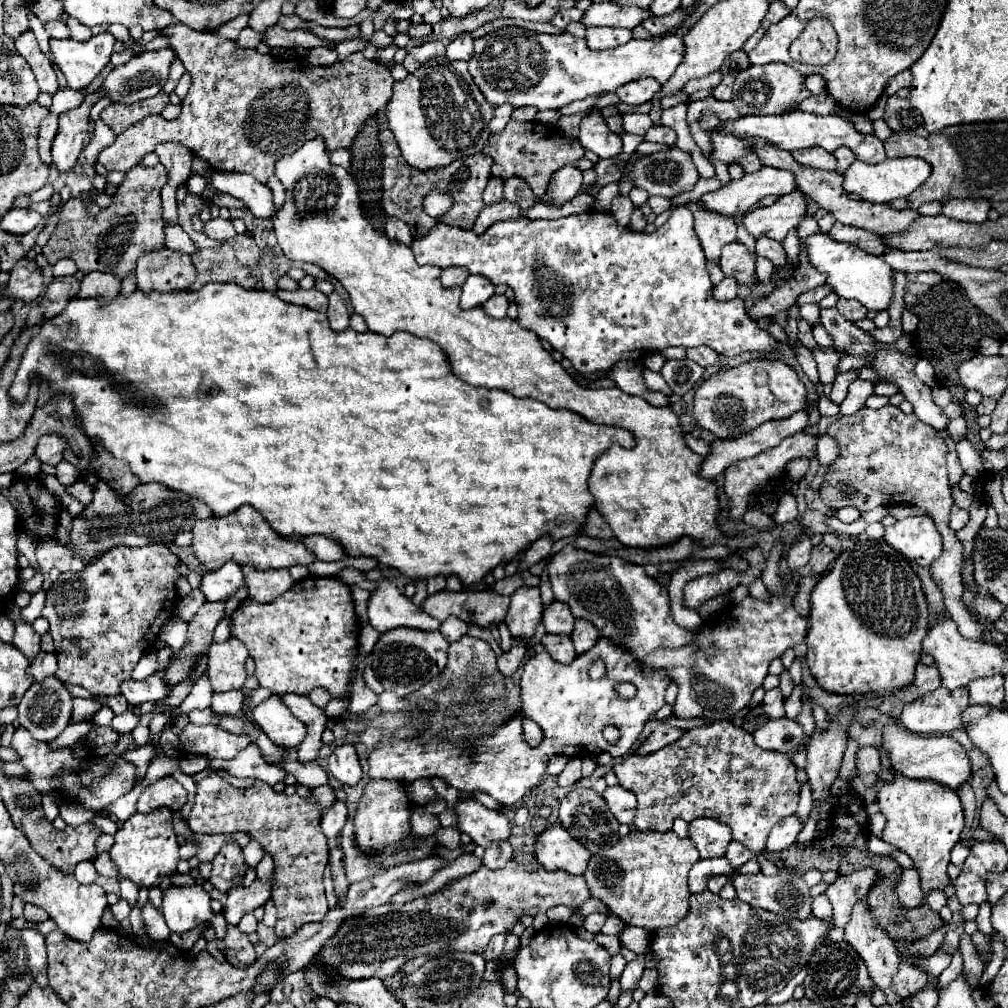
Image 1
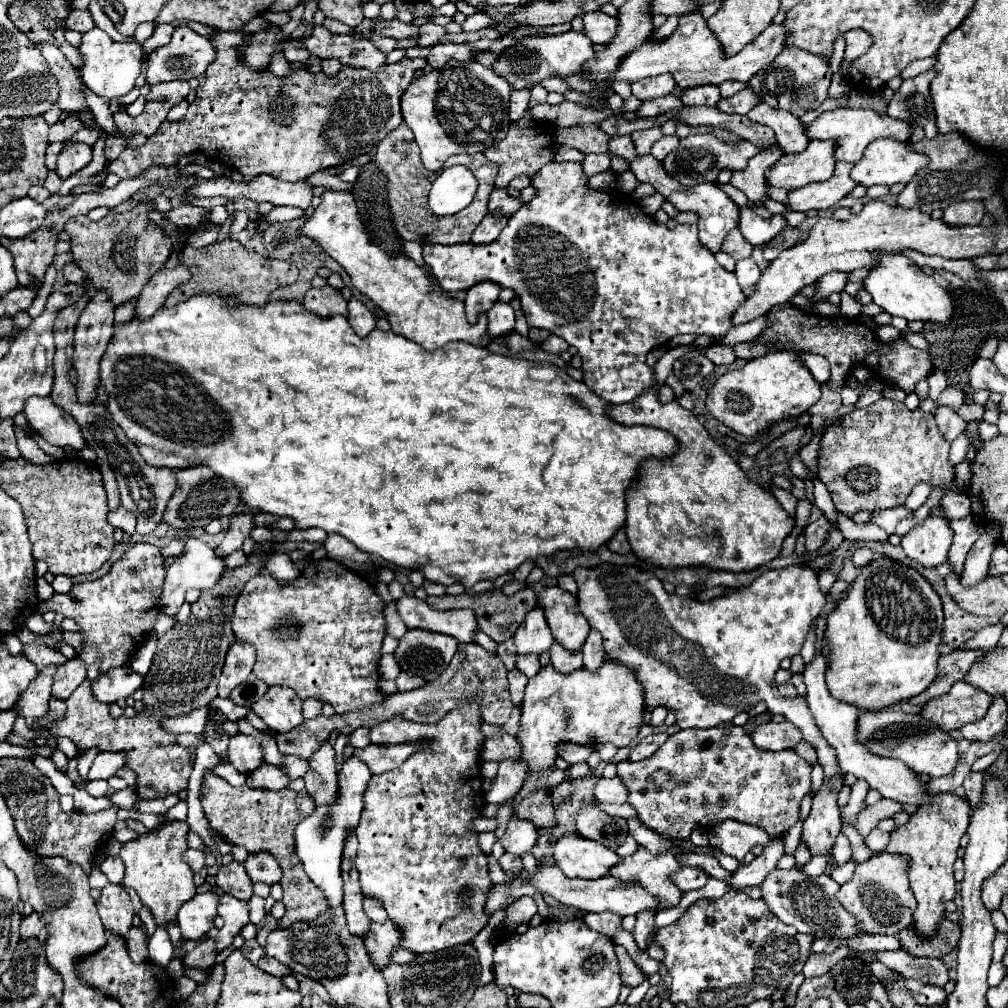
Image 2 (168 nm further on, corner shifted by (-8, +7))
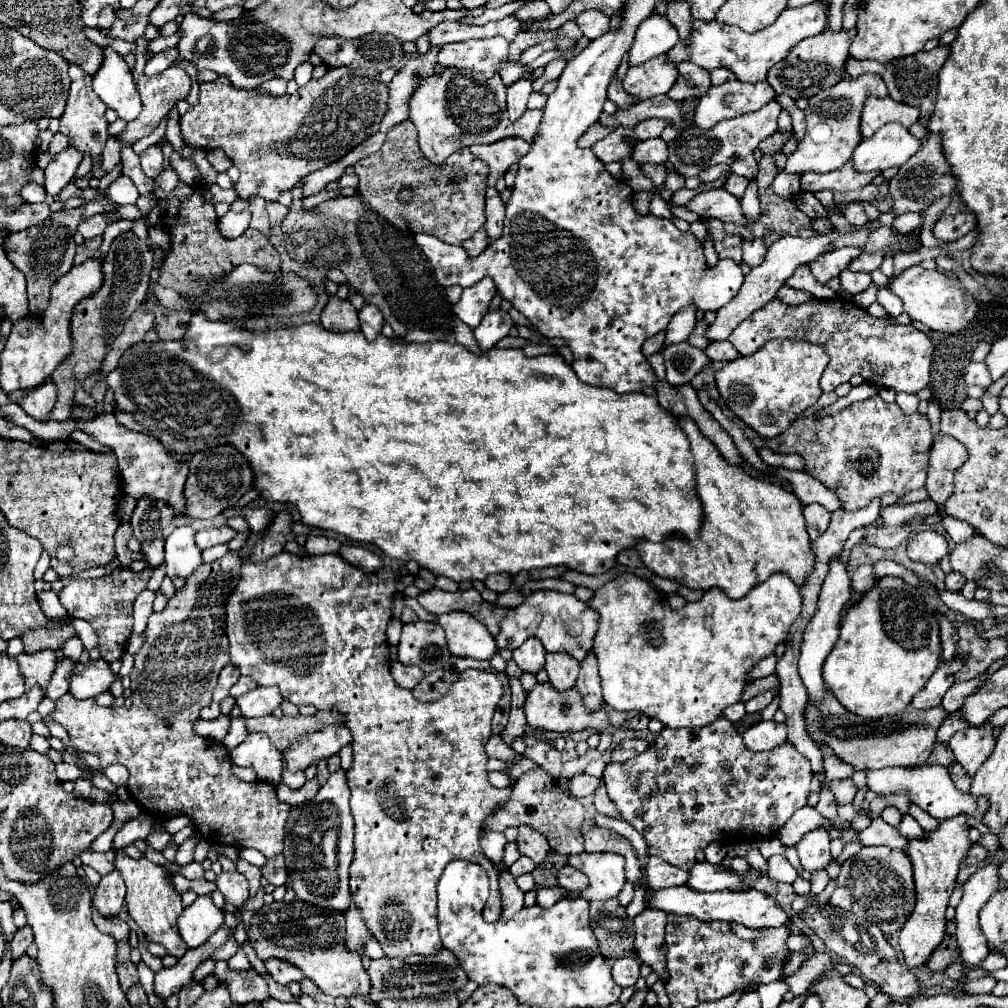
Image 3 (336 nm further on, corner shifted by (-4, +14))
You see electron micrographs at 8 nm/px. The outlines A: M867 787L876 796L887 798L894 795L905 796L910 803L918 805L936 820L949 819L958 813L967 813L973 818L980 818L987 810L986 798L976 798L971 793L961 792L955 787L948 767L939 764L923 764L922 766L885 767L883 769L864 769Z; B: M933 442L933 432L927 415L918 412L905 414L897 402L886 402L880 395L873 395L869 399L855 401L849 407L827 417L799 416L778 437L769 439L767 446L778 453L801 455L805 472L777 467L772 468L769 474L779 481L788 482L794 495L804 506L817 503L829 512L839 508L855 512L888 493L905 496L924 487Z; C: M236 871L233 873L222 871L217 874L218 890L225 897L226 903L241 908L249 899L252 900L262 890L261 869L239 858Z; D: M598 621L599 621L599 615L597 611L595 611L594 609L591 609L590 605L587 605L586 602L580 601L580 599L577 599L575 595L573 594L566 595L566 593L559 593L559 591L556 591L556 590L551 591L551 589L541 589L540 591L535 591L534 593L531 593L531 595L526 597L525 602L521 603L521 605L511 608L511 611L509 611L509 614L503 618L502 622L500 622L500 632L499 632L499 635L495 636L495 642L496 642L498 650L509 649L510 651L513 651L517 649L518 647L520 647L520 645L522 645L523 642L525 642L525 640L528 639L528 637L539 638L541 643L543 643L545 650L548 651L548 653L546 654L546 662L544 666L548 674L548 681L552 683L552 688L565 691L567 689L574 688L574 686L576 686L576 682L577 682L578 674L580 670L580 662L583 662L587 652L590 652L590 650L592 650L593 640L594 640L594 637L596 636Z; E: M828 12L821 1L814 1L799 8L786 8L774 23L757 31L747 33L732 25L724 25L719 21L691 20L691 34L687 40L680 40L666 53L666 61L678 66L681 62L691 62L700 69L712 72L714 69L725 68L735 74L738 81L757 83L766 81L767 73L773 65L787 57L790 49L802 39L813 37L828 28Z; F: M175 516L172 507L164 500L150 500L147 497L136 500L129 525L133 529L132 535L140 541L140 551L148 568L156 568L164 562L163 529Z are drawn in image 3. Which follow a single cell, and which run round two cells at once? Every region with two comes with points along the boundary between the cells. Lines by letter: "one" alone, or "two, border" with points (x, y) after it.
A: one
B: two, border (805, 472), (808, 472), (822, 482), (836, 496), (841, 507)
C: two, border (236, 871), (240, 872), (248, 883), (248, 898)
D: two, border (548, 652), (565, 651), (579, 662)
E: one
F: one

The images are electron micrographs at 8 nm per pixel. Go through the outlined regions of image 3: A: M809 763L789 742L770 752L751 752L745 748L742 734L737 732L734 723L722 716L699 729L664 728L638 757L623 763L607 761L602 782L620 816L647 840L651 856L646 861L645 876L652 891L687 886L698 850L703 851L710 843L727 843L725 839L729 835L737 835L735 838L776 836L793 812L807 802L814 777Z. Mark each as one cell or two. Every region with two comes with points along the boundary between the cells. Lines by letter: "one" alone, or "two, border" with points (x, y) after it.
A: two, border (651, 856), (659, 856), (677, 867), (689, 871)

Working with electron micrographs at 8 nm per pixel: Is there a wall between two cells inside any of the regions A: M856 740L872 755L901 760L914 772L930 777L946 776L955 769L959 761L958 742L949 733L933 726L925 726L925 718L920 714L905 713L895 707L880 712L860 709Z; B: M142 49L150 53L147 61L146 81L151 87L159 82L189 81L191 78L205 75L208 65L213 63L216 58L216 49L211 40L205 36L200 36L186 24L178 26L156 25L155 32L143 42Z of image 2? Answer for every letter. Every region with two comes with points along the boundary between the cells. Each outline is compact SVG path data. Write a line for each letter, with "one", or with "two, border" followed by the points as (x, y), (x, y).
A: one
B: two, border (176, 26), (171, 33), (170, 39), (150, 53)

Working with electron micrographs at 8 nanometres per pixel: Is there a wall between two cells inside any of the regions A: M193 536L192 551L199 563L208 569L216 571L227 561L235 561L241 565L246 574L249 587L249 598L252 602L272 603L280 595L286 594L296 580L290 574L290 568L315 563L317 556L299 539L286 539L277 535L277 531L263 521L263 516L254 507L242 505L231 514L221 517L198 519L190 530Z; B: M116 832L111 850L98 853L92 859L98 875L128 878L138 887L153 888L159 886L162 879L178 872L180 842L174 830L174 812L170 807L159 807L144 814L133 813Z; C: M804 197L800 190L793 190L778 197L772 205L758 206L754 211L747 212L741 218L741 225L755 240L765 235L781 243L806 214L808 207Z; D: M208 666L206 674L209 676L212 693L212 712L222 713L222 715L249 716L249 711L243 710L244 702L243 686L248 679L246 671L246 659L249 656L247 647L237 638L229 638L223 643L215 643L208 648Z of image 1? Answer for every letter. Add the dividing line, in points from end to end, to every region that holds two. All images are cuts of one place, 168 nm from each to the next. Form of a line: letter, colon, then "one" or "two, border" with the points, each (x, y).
A: two, border (241, 565), (252, 565), (258, 570), (279, 567), (289, 568)
B: two, border (108, 852), (118, 869), (118, 877)
C: one
D: two, border (241, 690), (232, 689), (213, 692)

